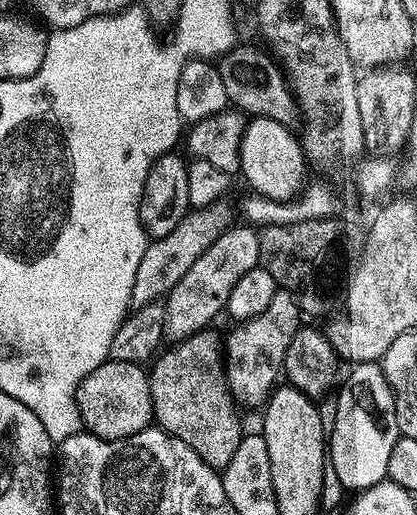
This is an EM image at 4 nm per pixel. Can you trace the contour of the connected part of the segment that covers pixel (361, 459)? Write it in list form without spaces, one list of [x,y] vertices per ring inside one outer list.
[[[335,409],[334,427],[328,435],[328,463],[337,472],[338,481],[352,493],[371,489],[387,478],[391,448],[401,436],[396,409]]]

